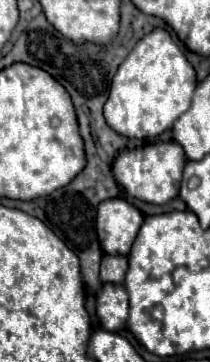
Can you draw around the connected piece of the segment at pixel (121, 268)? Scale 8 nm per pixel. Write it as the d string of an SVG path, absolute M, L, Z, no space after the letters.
M104 255L100 267L100 279L104 283L122 283L128 271L128 259L124 255Z

